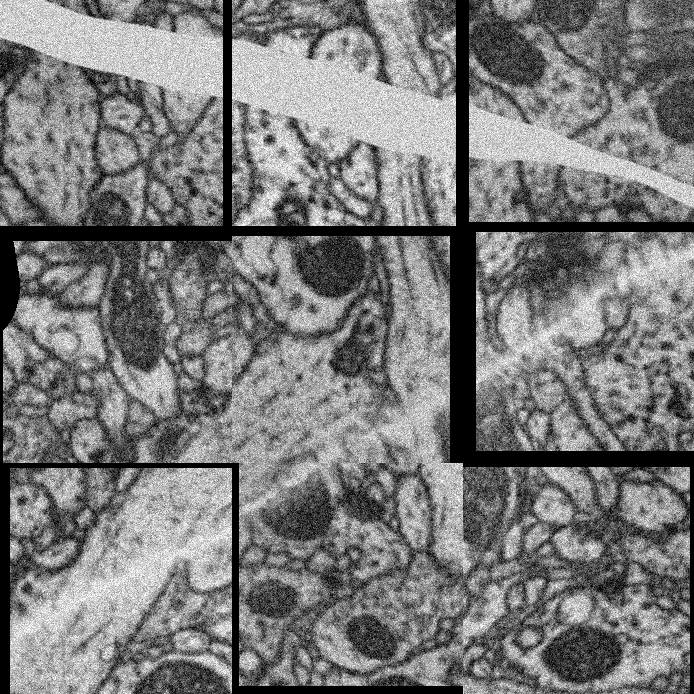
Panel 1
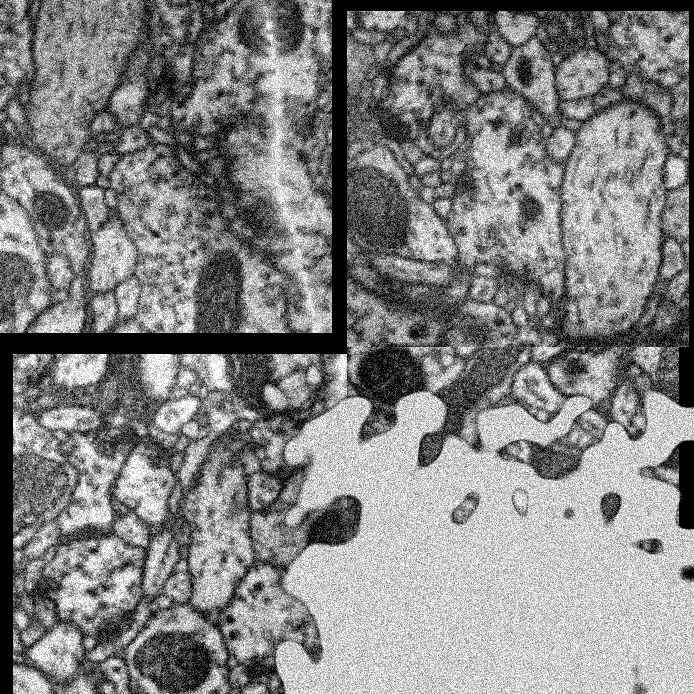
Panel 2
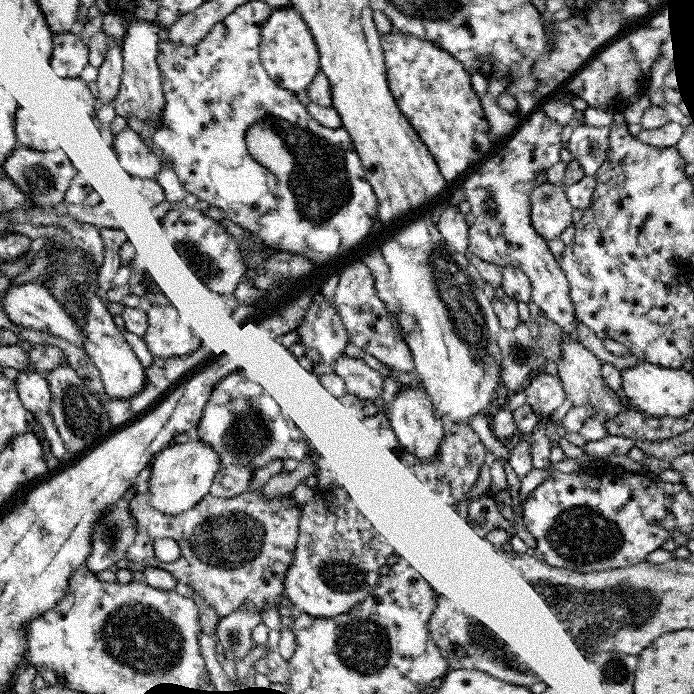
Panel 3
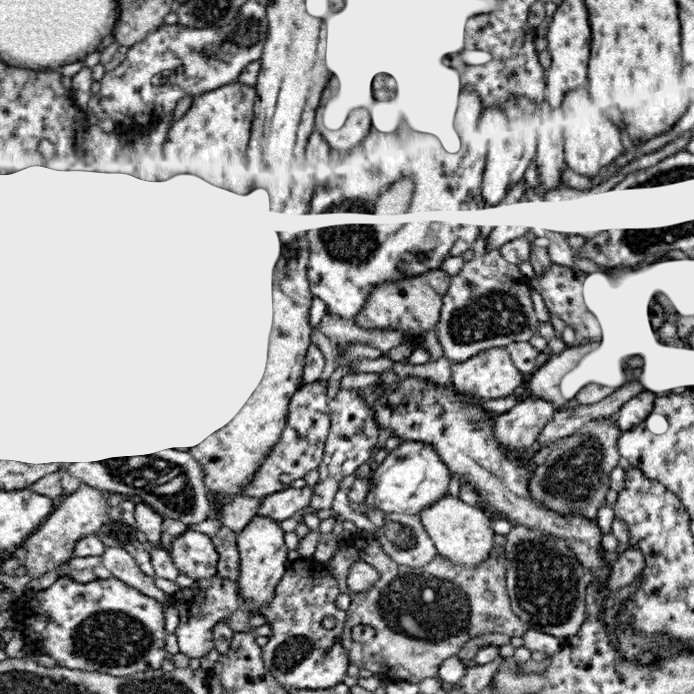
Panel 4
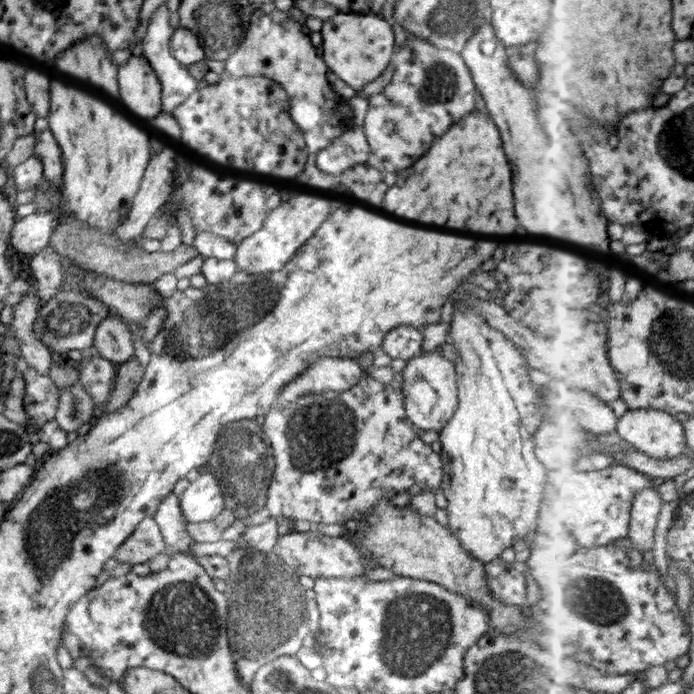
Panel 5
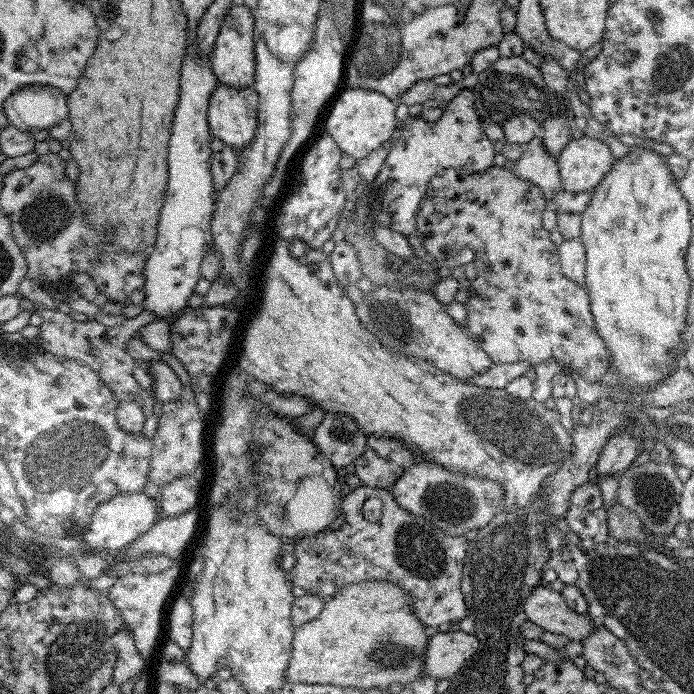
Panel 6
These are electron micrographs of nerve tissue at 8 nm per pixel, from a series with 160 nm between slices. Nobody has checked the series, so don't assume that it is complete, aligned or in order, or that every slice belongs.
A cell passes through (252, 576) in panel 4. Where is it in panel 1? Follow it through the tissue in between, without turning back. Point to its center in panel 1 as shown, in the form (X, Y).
(412, 502)

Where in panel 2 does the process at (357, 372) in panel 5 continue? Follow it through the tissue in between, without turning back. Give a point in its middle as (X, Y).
(396, 366)

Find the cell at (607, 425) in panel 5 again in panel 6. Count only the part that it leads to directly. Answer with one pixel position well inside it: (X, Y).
(180, 496)

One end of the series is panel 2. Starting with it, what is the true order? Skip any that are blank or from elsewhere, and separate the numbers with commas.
2, 6, 5, 1, 3, 4

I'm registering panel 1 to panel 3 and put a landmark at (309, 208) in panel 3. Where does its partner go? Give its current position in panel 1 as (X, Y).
(319, 290)

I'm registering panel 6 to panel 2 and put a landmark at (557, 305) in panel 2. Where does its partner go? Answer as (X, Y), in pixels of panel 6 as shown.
(593, 397)

